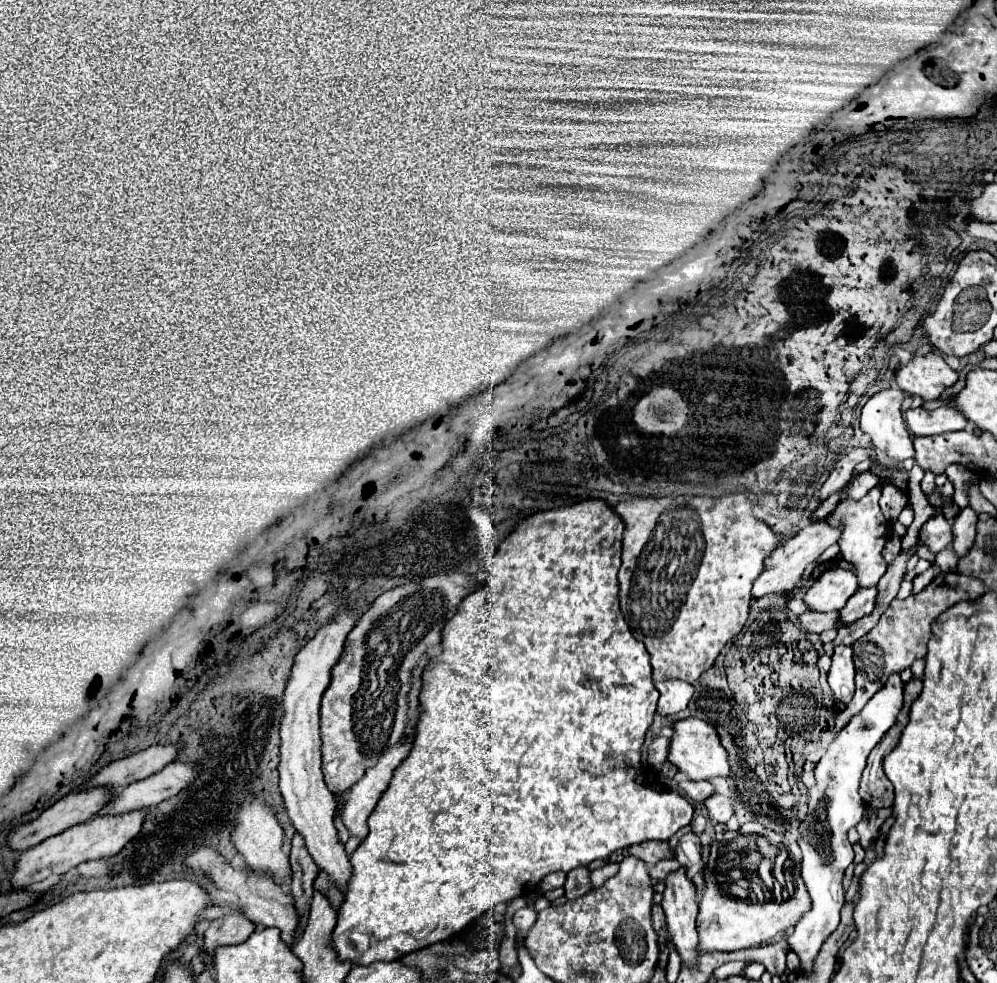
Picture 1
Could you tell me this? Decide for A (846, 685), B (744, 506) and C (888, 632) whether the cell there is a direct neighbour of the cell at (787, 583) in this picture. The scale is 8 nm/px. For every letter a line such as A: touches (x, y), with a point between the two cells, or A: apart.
A: apart
B: touches (762, 570)
C: apart

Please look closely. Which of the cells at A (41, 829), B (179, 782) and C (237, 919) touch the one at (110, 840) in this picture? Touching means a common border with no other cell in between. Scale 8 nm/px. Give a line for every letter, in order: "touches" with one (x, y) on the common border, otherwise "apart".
A: touches (58, 833)
B: touches (120, 814)
C: apart

